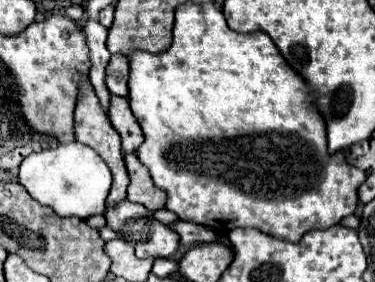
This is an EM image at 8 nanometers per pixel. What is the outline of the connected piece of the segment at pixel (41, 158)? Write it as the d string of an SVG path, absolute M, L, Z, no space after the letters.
M72 141L24 157L18 181L38 203L52 207L54 213L58 213L60 217L88 219L92 215L104 213L106 197L112 185L112 175L104 159L94 149L78 141Z

